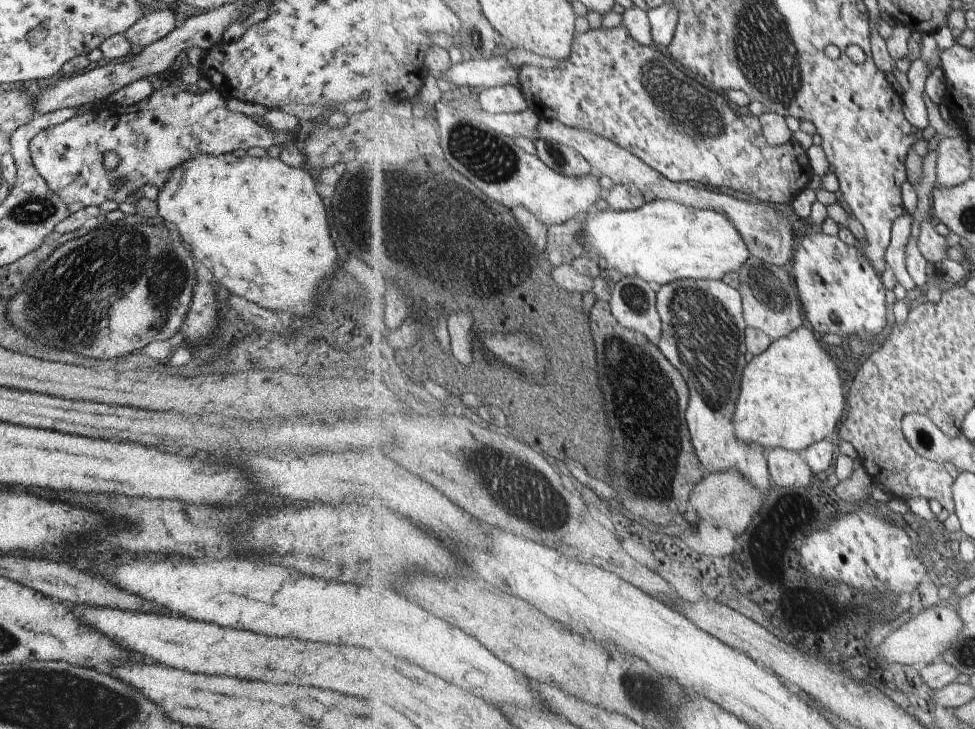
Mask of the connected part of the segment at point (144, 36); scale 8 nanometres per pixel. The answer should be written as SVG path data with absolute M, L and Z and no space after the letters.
M157 6L147 10L123 35L129 44L137 44L143 48L163 38L176 27L174 13L171 7L167 6Z

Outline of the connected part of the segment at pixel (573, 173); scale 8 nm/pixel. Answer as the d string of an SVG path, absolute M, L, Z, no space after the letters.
M539 138L535 140L537 155L553 170L568 177L584 177L592 172L592 164L571 145L557 141L547 141Z

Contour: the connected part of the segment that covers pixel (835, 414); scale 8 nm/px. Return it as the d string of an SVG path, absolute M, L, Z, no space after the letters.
M799 327L772 345L746 366L738 400L736 433L740 441L804 452L840 428L845 418L847 396L839 366L821 344L813 328Z

